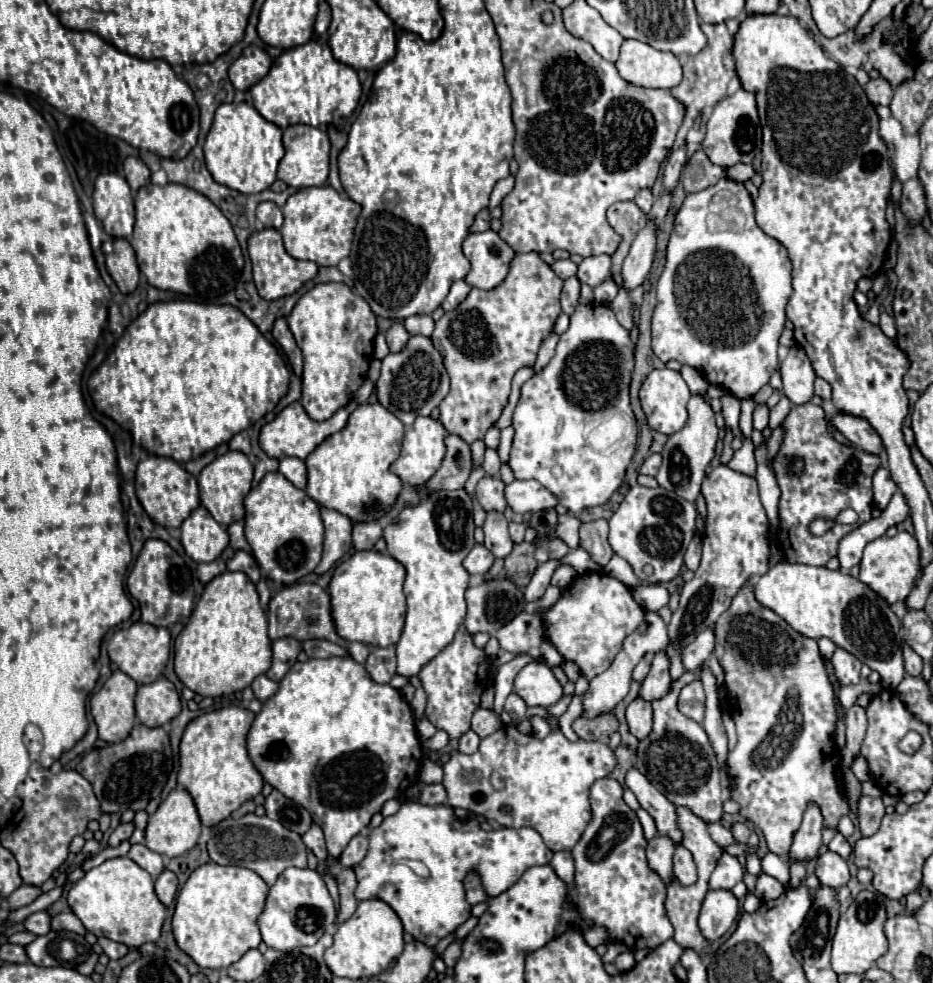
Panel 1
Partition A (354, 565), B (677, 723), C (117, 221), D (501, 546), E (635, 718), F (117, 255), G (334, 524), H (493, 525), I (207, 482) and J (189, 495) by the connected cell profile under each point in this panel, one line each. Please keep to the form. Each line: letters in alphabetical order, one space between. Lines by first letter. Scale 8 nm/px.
A
B
C
D H
E
F
G
I
J

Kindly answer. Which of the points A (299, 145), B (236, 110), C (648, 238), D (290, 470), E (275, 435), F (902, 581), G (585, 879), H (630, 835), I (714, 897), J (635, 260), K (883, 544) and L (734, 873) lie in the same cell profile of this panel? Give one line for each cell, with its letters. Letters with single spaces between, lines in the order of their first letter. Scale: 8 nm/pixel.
A
B
C J
D
E
F K
G H
I
L

